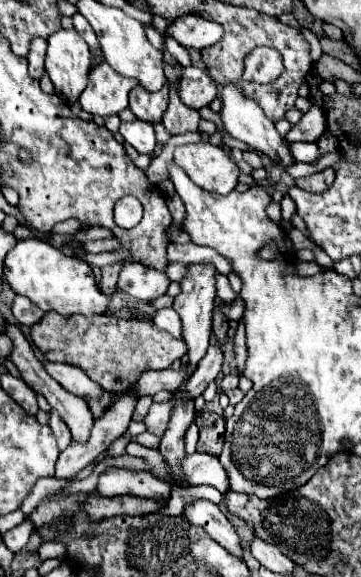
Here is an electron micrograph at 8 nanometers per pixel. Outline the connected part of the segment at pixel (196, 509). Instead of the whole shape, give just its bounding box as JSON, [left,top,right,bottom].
[184,499,244,561]

